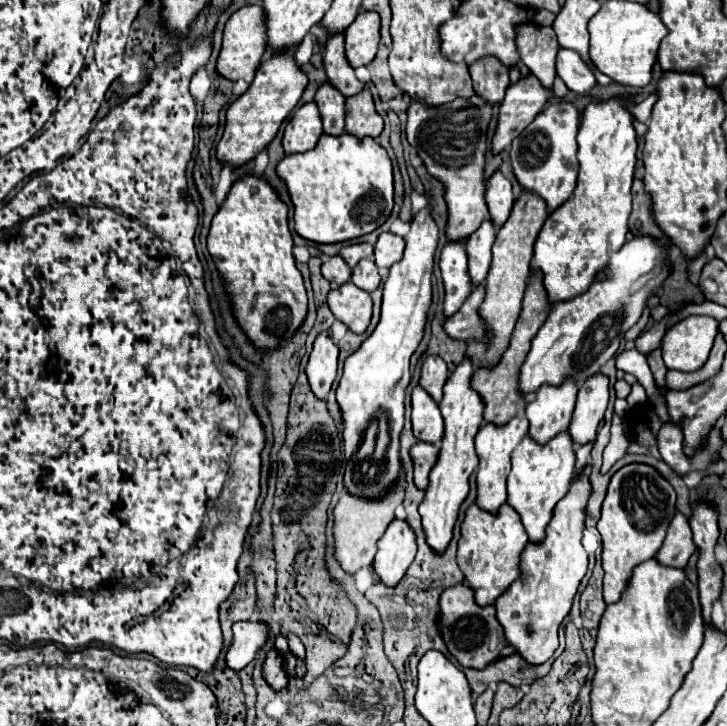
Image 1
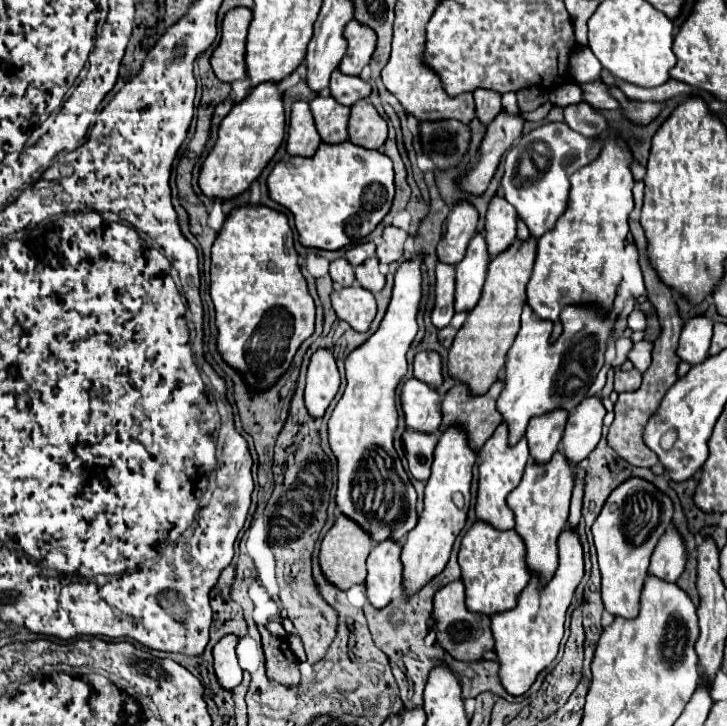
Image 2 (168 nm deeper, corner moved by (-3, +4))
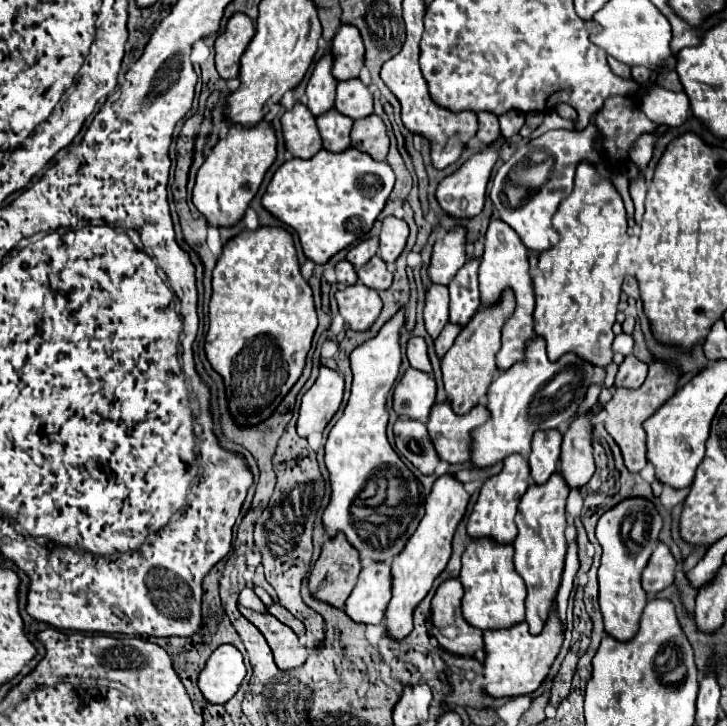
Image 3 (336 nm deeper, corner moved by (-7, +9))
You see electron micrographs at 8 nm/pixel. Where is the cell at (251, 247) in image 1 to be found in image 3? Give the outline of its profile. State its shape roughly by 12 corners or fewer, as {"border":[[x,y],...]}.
{"border":[[283,227],[213,269],[205,353],[239,425],[267,419],[317,329]]}

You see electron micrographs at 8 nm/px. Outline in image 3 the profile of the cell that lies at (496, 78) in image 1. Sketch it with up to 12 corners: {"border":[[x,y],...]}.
{"border":[[481,111],[477,139],[483,145],[499,137],[499,121],[491,111]]}

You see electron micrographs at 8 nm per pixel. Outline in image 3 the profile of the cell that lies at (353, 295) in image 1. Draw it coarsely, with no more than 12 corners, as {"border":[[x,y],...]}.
{"border":[[363,283],[335,293],[353,331],[367,331],[381,313],[379,293]]}

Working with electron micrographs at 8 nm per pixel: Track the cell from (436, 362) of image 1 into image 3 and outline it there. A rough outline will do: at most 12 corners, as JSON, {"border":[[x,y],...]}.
{"border":[[411,337],[407,357],[413,369],[433,373],[427,343]]}

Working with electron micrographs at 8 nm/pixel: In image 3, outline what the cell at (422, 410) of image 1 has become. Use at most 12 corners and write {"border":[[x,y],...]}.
{"border":[[407,369],[393,391],[399,417],[427,421],[435,379]]}

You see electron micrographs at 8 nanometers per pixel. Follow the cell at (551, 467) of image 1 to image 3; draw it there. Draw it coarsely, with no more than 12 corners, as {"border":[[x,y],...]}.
{"border":[[559,471],[517,505],[515,569],[527,623],[541,633],[561,583],[565,501]]}

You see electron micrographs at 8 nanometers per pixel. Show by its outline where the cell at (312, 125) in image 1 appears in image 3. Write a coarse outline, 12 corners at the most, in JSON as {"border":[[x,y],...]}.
{"border":[[295,103],[281,117],[293,157],[313,157],[323,145],[315,115]]}

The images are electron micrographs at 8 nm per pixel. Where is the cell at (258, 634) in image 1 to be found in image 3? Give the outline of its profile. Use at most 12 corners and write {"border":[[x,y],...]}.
{"border":[[225,643],[199,675],[207,701],[227,703],[245,679],[241,651]]}

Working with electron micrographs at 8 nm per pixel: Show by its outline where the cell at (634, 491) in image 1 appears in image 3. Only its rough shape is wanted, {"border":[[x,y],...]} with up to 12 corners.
{"border":[[627,497],[605,511],[599,605],[621,641],[647,603],[641,573],[659,543],[655,501]]}

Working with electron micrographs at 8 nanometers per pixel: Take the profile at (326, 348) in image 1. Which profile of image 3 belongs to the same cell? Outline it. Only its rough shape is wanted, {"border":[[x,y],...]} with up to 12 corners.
{"border":[[325,365],[303,395],[297,433],[323,431],[343,399],[343,375]]}

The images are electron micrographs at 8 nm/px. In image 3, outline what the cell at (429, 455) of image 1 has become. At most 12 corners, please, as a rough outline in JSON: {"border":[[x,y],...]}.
{"border":[[399,419],[397,451],[423,475],[441,459],[425,423]]}

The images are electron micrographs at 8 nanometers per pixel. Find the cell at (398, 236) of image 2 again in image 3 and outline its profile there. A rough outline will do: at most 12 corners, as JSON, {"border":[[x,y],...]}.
{"border":[[385,217],[379,257],[393,263],[405,249],[409,227],[397,217]]}

